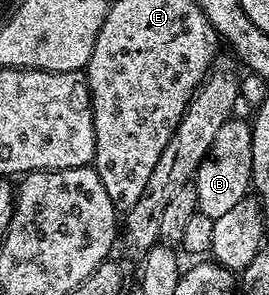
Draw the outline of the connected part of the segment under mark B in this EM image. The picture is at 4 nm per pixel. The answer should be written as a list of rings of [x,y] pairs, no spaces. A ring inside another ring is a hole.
[[[232,117],[221,125],[205,161],[195,171],[193,185],[197,189],[197,201],[201,213],[205,217],[216,219],[226,211],[233,209],[237,201],[248,198],[252,190],[251,166],[253,165],[253,149],[251,148],[251,123],[248,120]]]

